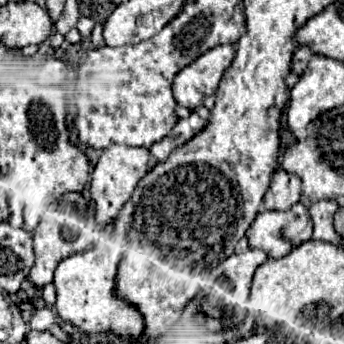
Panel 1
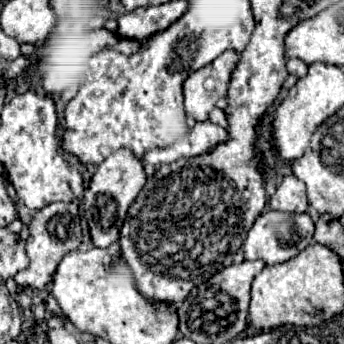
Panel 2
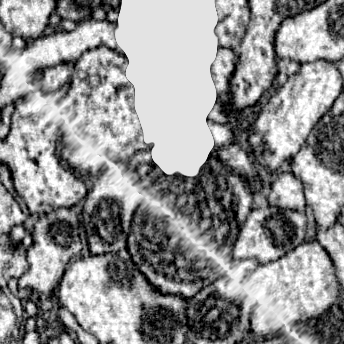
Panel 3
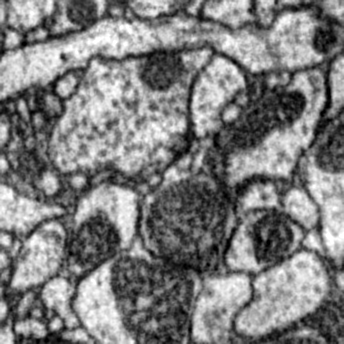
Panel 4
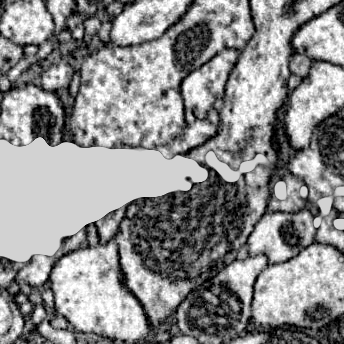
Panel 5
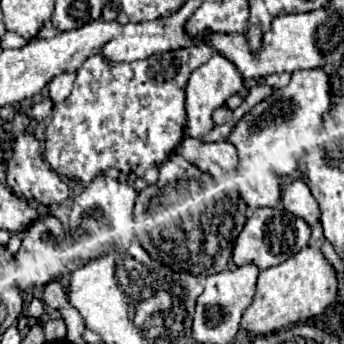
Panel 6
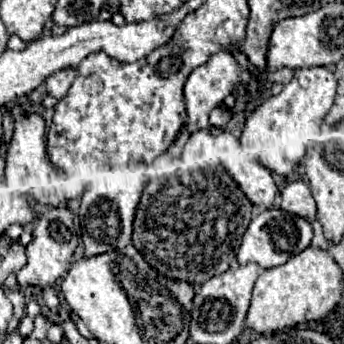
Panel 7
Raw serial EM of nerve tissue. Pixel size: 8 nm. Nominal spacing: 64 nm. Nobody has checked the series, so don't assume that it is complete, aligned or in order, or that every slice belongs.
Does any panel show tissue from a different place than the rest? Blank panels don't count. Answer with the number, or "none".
none

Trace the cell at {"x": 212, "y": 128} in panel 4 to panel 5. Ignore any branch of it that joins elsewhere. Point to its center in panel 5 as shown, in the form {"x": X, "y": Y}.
{"x": 201, "y": 88}

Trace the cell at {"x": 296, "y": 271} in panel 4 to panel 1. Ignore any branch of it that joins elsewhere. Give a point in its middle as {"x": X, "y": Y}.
{"x": 309, "y": 288}

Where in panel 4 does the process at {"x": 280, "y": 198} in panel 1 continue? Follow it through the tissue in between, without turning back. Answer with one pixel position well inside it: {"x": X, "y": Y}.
{"x": 297, "y": 204}

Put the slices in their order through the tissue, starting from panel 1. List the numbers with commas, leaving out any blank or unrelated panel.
1, 5, 2, 3, 7, 6, 4

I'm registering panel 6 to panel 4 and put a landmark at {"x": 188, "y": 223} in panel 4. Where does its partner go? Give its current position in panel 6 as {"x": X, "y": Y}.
{"x": 191, "y": 220}

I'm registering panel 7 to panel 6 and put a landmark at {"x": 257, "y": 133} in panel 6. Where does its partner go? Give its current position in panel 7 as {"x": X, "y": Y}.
{"x": 257, "y": 132}

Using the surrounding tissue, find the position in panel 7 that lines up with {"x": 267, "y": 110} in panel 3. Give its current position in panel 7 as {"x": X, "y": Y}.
{"x": 267, "y": 115}

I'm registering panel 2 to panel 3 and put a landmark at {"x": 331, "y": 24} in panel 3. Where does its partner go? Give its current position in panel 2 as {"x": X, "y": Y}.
{"x": 335, "y": 28}

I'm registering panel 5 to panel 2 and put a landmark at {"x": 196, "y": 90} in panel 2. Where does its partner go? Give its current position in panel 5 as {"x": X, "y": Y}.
{"x": 196, "y": 90}

